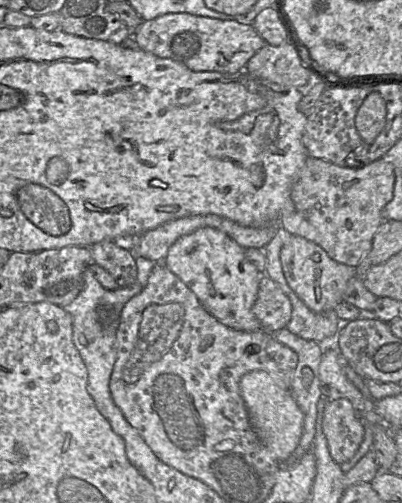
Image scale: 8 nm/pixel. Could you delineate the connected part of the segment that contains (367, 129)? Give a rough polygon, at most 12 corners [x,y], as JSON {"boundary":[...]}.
{"boundary":[[371,92],[359,107],[355,127],[373,143],[386,123],[386,103]]}

